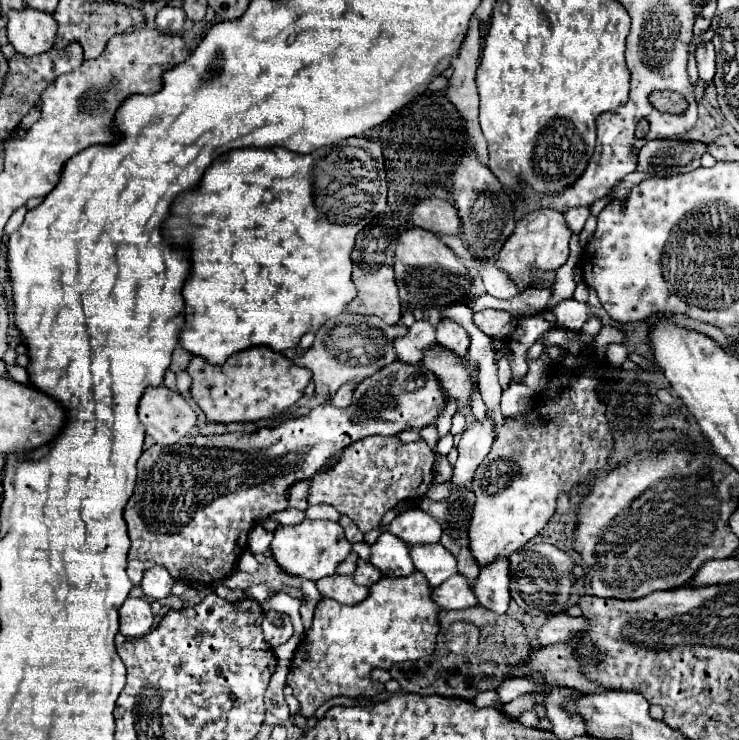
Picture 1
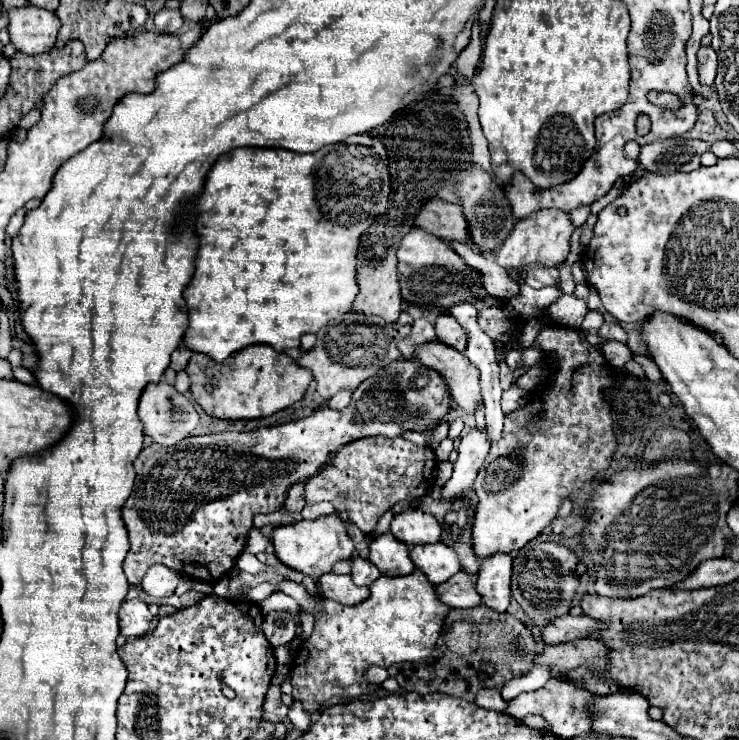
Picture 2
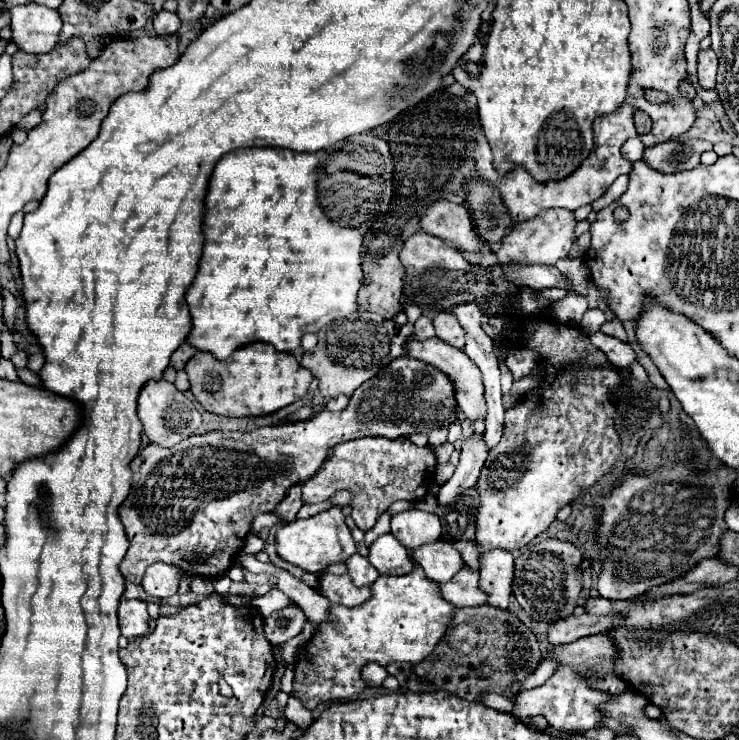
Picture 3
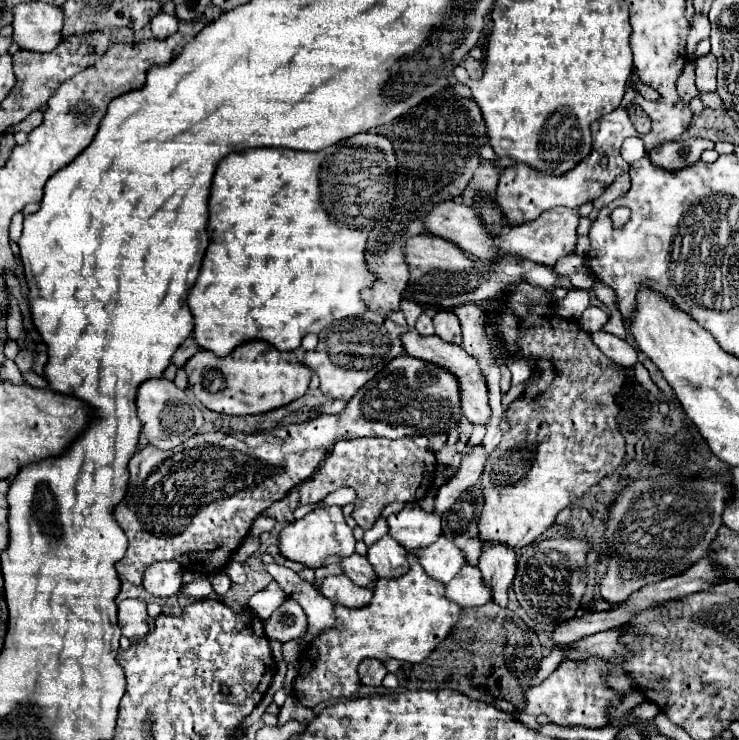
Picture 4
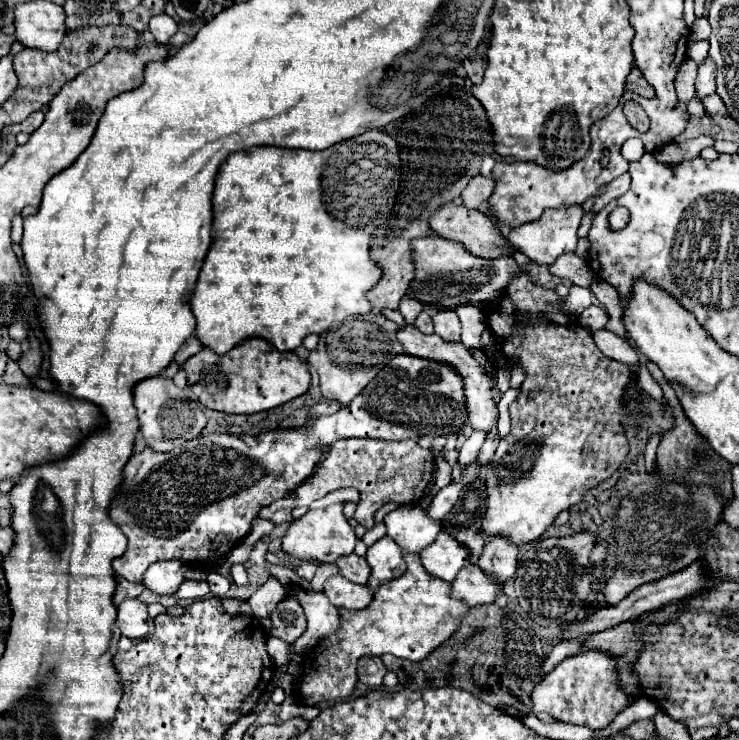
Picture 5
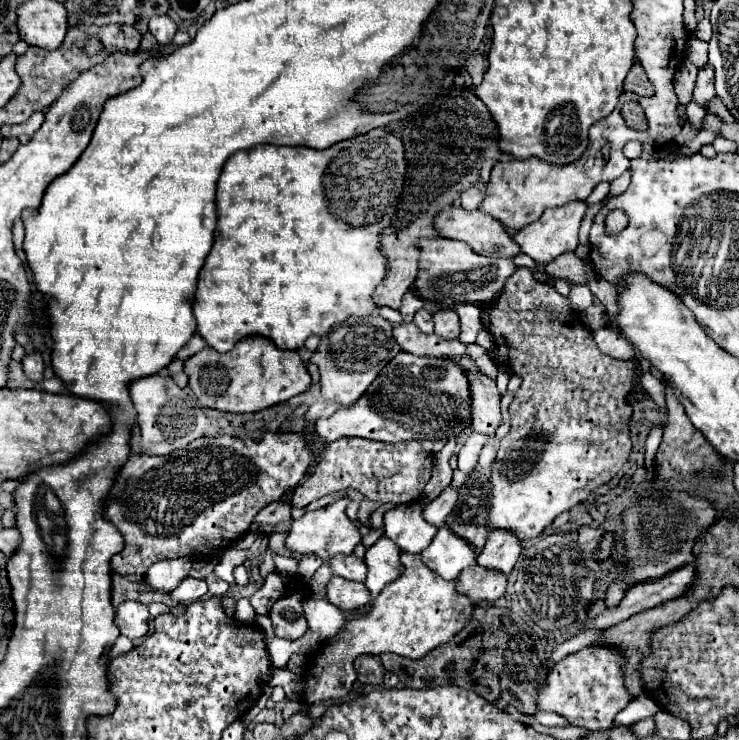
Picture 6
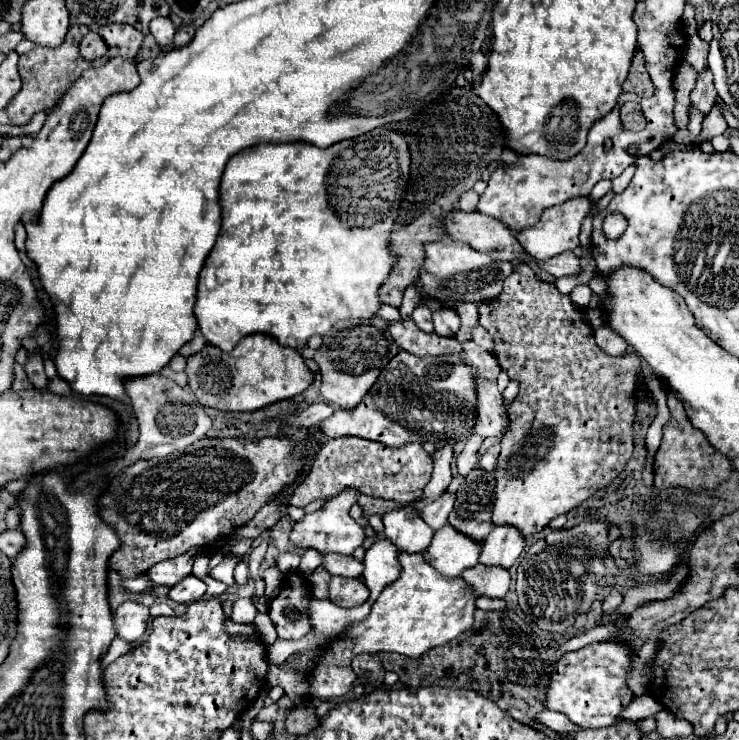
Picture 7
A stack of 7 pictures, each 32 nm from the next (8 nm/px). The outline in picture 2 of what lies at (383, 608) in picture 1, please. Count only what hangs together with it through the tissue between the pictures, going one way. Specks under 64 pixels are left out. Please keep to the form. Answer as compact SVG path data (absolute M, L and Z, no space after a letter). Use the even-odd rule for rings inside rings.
M420 568L400 578L380 576L370 592L370 598L356 606L326 600L324 614L316 620L312 636L298 648L292 668L292 696L302 702L304 710L314 712L334 696L354 698L374 692L378 686L360 682L370 664L388 668L394 662L420 662L436 646L450 608L436 600L436 586L428 582Z

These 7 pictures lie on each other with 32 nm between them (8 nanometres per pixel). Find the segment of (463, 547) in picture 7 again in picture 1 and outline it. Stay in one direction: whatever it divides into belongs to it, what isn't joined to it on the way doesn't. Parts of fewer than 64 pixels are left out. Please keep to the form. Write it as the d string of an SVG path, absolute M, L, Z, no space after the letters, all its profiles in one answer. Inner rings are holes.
M440 542L412 546L410 558L432 588L440 586L444 580L448 580L448 576L456 574L456 556L452 556L452 552L448 552Z

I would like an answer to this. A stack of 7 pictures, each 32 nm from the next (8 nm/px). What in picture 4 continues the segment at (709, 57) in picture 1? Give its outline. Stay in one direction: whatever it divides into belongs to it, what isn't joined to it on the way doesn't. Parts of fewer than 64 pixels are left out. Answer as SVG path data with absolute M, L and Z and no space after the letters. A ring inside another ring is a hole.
M712 54L702 56L696 62L696 88L700 94L716 90L716 58Z

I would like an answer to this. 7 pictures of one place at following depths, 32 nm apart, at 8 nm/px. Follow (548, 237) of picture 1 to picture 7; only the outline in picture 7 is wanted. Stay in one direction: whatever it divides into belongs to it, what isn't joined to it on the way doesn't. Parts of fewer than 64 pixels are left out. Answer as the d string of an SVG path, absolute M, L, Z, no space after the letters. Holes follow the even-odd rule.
M576 196L572 200L566 200L564 204L558 204L558 206L552 206L552 208L546 208L540 222L536 226L530 226L530 228L524 228L522 232L516 234L516 238L520 240L522 248L534 256L536 260L546 260L546 258L552 258L552 256L558 256L566 250L574 250L580 246L580 226L582 226L582 220L588 216L592 208L592 200L590 196Z

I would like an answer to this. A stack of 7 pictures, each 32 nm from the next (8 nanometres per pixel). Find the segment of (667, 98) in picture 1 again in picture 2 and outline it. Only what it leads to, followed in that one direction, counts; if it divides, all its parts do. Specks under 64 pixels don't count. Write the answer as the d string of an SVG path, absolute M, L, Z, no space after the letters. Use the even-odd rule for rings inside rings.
M652 90L652 92L648 92L648 100L656 106L662 106L662 108L680 108L682 106L680 98L674 98L674 94L670 94L670 92Z

